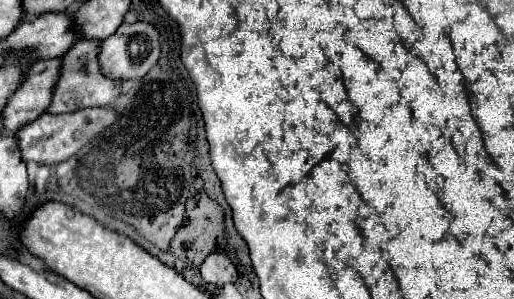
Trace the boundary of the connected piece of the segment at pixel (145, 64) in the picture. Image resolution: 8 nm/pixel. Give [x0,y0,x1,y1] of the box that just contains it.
[101,22,161,82]

